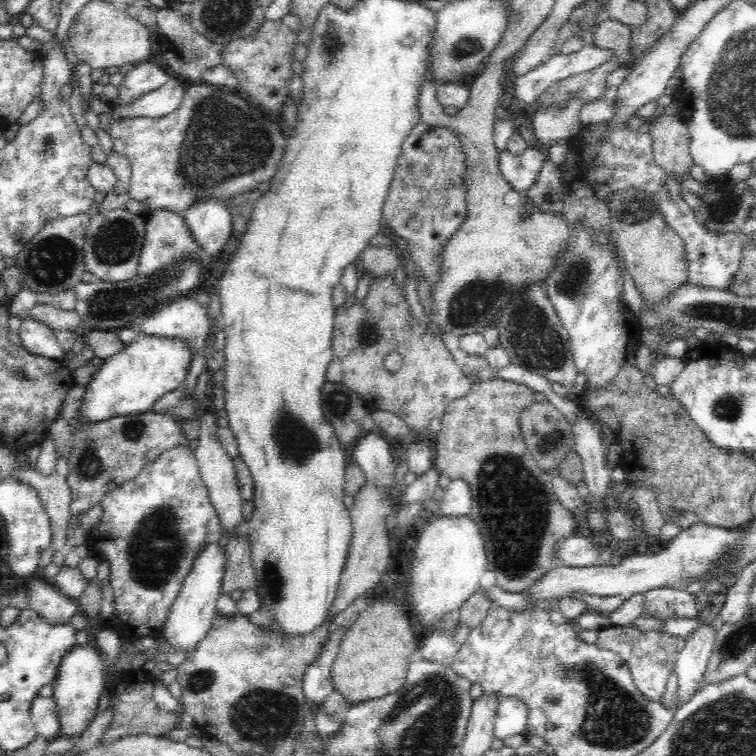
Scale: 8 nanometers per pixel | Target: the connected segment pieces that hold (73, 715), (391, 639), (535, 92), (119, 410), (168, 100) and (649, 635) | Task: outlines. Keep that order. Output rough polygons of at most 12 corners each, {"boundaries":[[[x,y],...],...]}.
{"boundaries":[[[92,644],[66,652],[52,684],[57,737],[75,740],[108,692]],[[369,603],[331,674],[347,705],[403,687],[420,649],[404,608]],[[584,45],[513,80],[515,100],[533,105],[551,84],[616,56]],[[136,334],[105,359],[78,421],[151,411],[184,386],[193,350]],[[178,77],[129,105],[114,105],[111,118],[166,116],[180,106]],[[634,625],[598,632],[635,687],[656,703],[685,642]]]}

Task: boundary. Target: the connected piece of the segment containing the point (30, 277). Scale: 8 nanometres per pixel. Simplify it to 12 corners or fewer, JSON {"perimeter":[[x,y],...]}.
{"perimeter":[[91,215],[51,220],[14,258],[22,288],[82,283]]}

